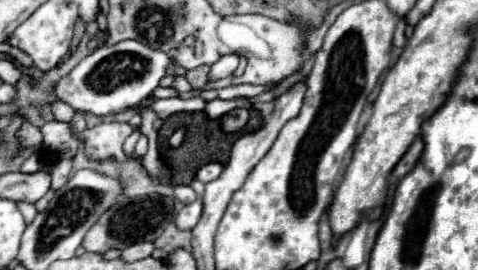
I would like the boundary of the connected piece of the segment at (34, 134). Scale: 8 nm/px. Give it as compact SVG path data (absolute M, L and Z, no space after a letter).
M23 123L21 131L19 131L19 137L21 137L21 145L23 147L31 147L31 145L41 145L43 143L41 131L31 123Z

